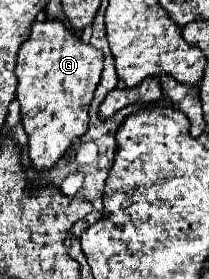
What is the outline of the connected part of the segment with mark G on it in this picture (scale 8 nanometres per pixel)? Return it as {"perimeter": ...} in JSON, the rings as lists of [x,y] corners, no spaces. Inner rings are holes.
{"perimeter":[[[35,20],[29,38],[17,54],[17,100],[29,136],[29,156],[35,170],[49,170],[67,148],[87,132],[89,104],[103,70],[103,54],[81,42],[61,20]]]}

